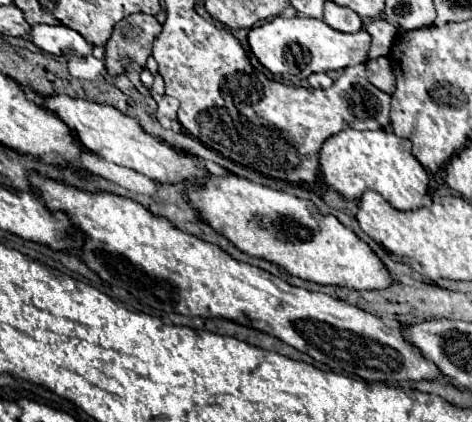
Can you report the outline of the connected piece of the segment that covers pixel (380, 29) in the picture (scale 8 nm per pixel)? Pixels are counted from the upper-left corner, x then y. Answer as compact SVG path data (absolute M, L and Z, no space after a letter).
M377 17L377 19L369 21L365 25L365 29L373 37L373 45L371 45L371 51L369 51L369 59L377 59L379 55L387 55L389 49L391 49L391 41L395 41L395 35L397 35L395 25L391 25L389 21Z

